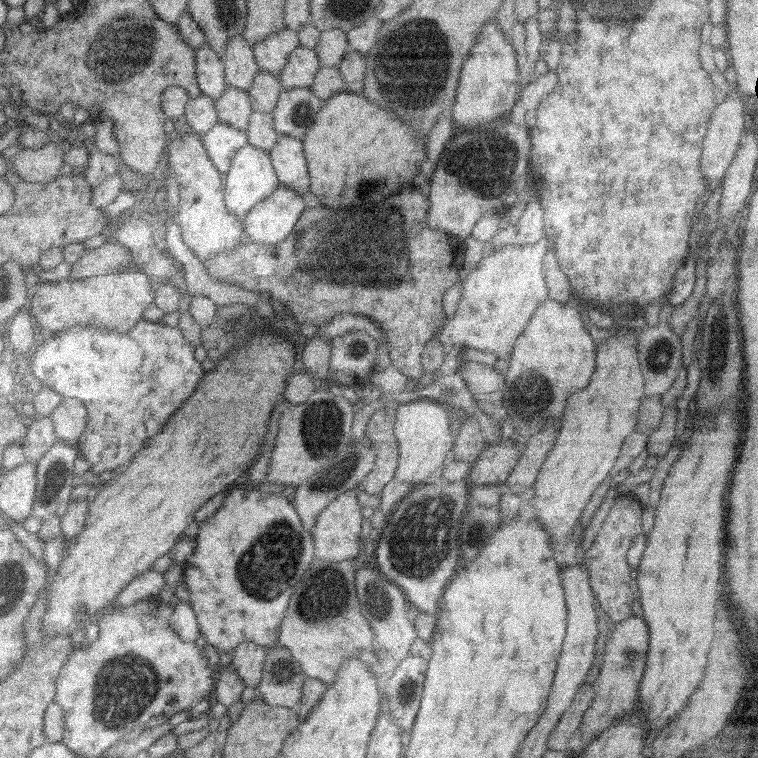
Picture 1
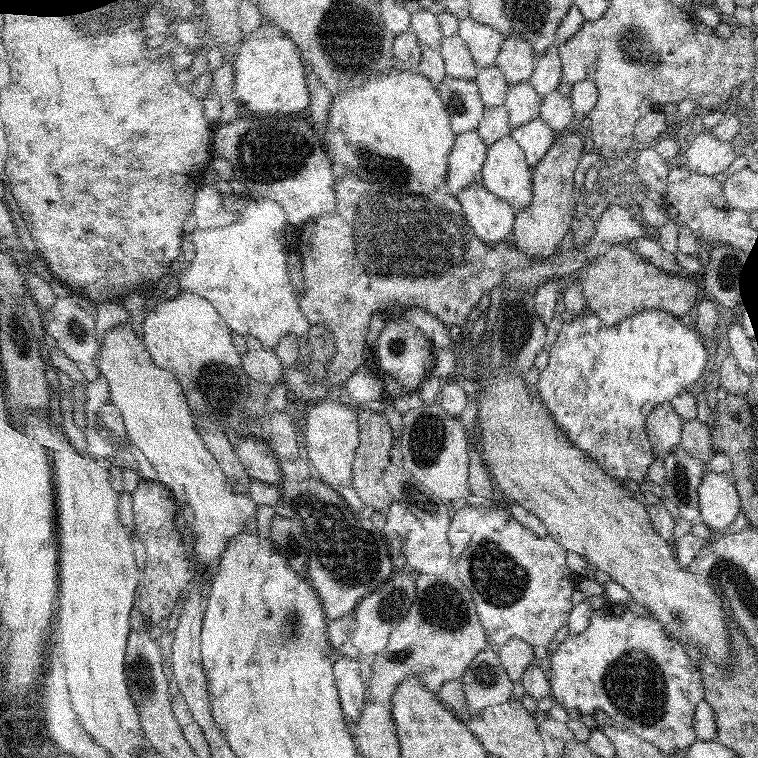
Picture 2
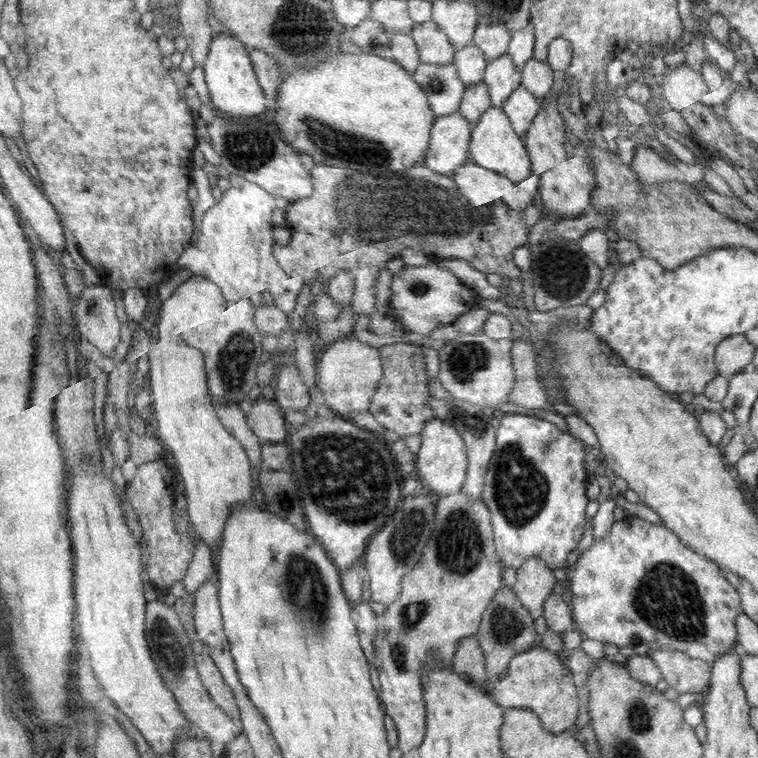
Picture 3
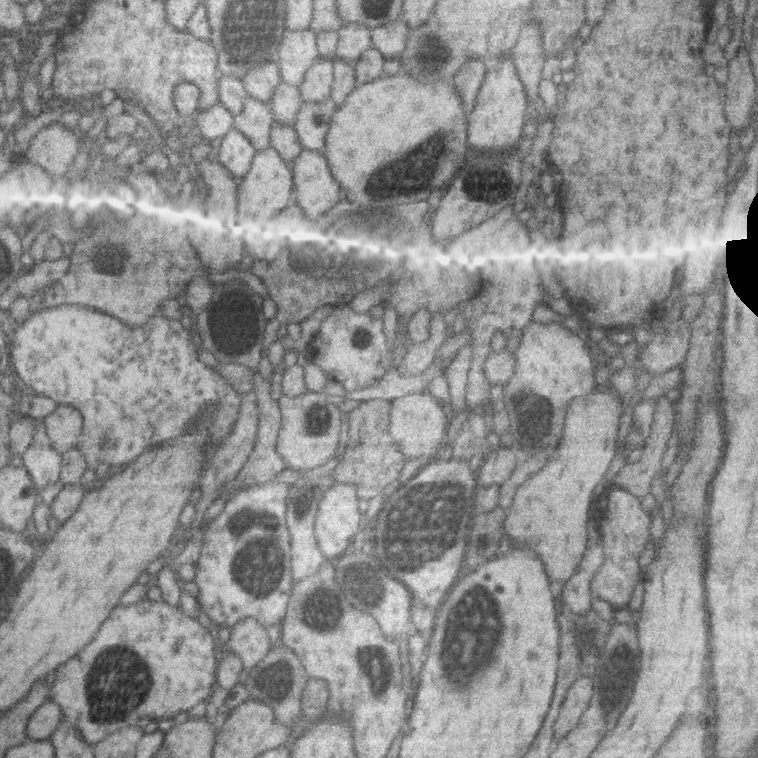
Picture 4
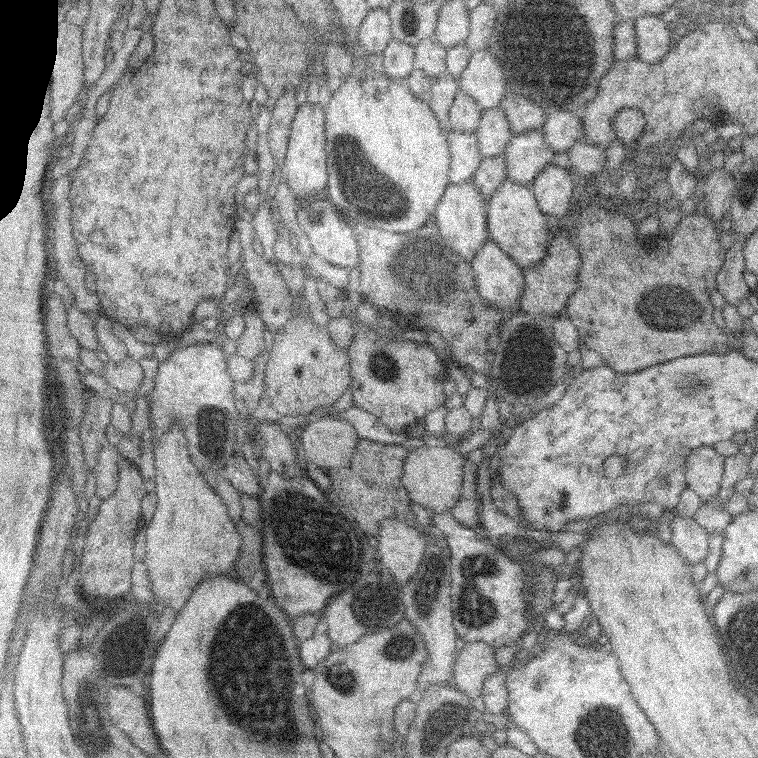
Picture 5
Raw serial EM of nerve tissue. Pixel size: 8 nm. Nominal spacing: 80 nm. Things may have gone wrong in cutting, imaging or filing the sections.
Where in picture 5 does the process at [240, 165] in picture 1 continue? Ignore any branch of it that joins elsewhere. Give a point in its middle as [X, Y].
[516, 223]

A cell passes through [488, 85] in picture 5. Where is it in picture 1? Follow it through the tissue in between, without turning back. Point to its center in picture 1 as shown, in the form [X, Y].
[270, 53]

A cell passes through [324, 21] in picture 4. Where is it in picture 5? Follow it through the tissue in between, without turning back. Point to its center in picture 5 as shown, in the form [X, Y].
[454, 25]

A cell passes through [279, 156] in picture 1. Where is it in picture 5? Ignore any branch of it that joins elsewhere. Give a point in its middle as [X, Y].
[462, 216]

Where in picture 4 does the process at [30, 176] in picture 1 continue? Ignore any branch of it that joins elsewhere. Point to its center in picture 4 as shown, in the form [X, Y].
[54, 148]

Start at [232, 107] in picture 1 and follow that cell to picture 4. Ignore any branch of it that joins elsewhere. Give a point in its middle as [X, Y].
[254, 120]

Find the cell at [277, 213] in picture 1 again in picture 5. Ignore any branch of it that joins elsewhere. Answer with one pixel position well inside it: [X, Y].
[501, 281]

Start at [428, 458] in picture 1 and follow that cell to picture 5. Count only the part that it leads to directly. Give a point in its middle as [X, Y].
[329, 443]

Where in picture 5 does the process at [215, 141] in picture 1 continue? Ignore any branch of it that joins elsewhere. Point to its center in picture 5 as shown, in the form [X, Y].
[554, 190]

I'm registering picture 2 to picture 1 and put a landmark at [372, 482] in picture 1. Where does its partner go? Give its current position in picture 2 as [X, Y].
[377, 495]

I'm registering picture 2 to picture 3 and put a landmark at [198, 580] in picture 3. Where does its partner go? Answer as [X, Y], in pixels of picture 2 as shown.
[184, 612]

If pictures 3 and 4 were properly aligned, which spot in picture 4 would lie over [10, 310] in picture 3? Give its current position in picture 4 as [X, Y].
[750, 337]

